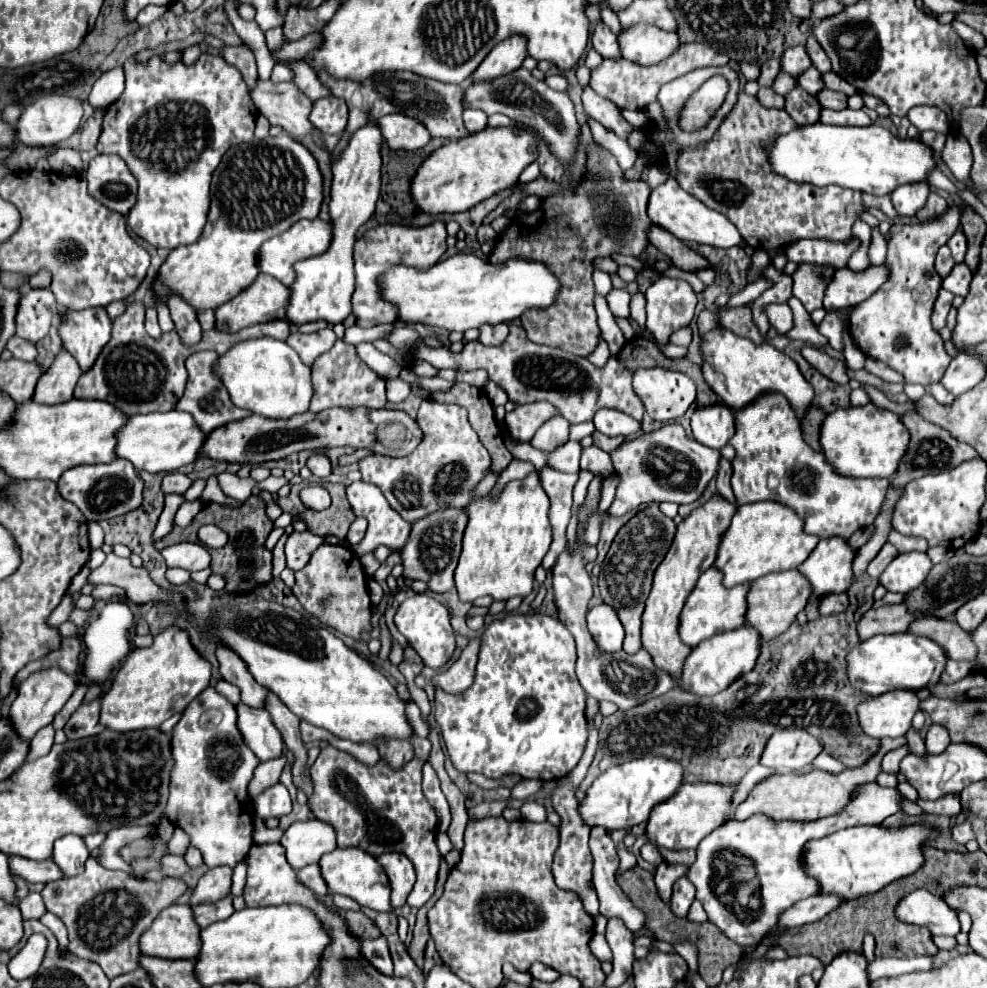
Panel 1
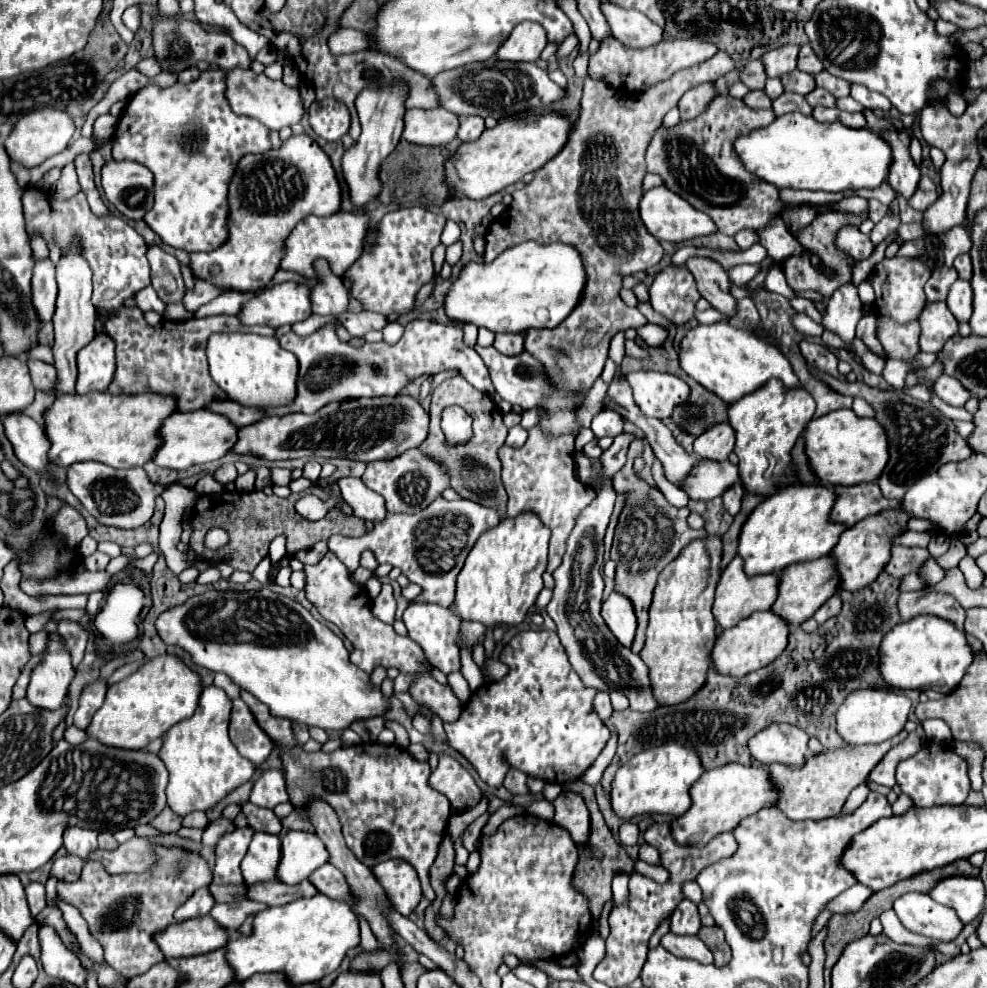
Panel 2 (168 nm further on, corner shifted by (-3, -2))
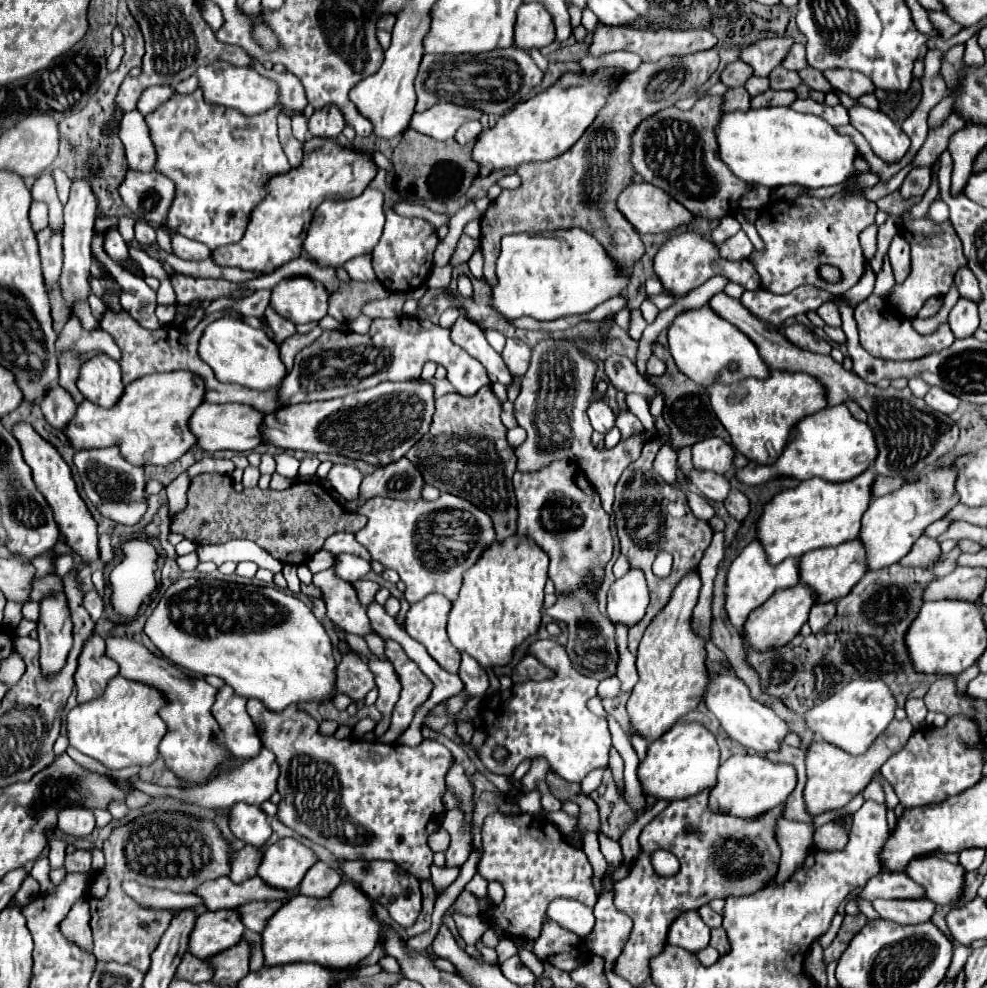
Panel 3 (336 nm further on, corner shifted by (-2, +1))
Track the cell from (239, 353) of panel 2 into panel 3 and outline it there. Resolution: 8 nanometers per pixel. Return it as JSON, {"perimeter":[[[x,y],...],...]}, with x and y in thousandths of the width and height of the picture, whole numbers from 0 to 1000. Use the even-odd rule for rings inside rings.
{"perimeter":[[[223,321],[215,325],[203,341],[201,357],[203,363],[207,363],[207,367],[215,371],[219,384],[225,388],[241,388],[253,394],[267,396],[284,390],[290,380],[282,349],[265,333],[257,333],[237,321]]]}

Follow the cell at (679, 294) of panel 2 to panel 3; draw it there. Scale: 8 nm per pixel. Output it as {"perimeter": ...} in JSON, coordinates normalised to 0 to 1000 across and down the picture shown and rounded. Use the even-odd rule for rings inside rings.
{"perimeter":[[[693,234],[693,236],[681,238],[677,244],[673,244],[673,248],[669,250],[669,254],[663,260],[663,274],[669,280],[673,293],[681,295],[685,299],[695,299],[695,295],[709,290],[723,278],[736,278],[738,284],[750,286],[754,293],[760,293],[760,295],[770,290],[770,280],[758,262],[752,262],[752,264],[732,262],[727,258],[725,248],[719,242],[715,242],[713,238],[709,238],[707,234]]]}

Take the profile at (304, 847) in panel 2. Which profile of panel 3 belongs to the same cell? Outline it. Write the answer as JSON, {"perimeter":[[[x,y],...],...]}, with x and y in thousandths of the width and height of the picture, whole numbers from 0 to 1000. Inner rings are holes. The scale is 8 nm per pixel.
{"perimeter":[[[286,849],[267,861],[261,886],[267,894],[280,900],[296,902],[320,871],[322,867],[316,859],[308,857],[300,849]]]}

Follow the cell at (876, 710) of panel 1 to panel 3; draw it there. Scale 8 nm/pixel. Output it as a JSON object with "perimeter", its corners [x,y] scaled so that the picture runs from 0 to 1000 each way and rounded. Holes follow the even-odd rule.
{"perimeter":[[[867,687],[859,691],[851,701],[819,718],[817,736],[823,742],[831,742],[839,752],[863,764],[873,764],[888,750],[888,746],[902,734],[902,730],[906,728],[906,720],[908,720],[908,710],[896,689]]]}

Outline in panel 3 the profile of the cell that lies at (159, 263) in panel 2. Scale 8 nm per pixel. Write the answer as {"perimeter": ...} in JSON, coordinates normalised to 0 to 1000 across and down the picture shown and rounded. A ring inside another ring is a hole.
{"perimeter":[[[138,224],[136,234],[138,234],[138,242],[140,242],[142,246],[150,246],[150,248],[154,248],[154,246],[158,244],[156,230],[154,230],[152,226],[148,226],[148,224]]]}

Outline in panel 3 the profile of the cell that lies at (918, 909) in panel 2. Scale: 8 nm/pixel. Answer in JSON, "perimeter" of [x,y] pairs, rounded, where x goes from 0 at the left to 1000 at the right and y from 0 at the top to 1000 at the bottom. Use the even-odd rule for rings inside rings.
{"perimeter":[[[888,910],[883,912],[883,918],[894,930],[908,932],[912,936],[924,936],[924,934],[936,934],[946,926],[946,914],[932,910],[932,912],[910,912],[910,910]]]}

